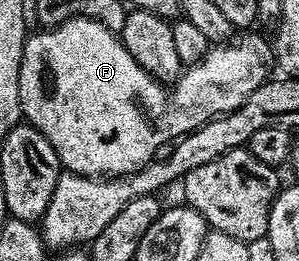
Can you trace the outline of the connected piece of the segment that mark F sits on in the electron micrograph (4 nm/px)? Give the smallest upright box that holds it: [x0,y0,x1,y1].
[18,17,274,177]

